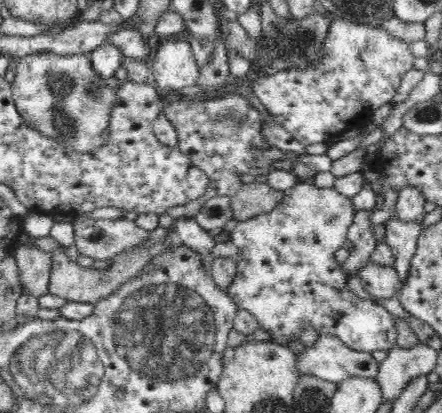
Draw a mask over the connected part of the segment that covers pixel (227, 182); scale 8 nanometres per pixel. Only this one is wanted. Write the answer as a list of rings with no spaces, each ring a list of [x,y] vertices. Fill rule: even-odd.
[[[231,92],[223,98],[212,98],[203,101],[192,100],[187,102],[186,100],[179,100],[178,102],[165,102],[162,112],[167,115],[169,122],[178,134],[178,149],[184,155],[187,155],[198,169],[203,170],[210,180],[210,189],[199,200],[185,205],[170,207],[167,214],[172,218],[194,218],[203,209],[205,203],[213,199],[213,197],[228,196],[229,198],[233,198],[241,190],[243,185],[242,181],[240,181],[241,175],[244,175],[245,172],[250,172],[254,176],[268,176],[271,171],[275,170],[272,168],[272,163],[275,161],[293,160],[292,169],[289,172],[295,173],[293,167],[300,162],[299,155],[273,147],[263,139],[263,135],[261,135],[263,123],[275,123],[275,120],[269,116],[267,111],[265,114],[261,114],[259,110],[250,104],[250,100],[247,101],[245,96]]]

